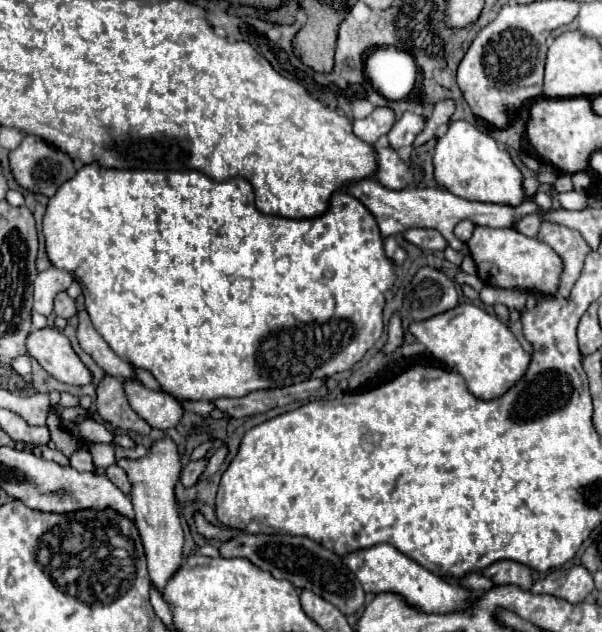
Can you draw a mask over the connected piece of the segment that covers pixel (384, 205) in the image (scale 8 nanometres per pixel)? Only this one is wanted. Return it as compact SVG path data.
M375 178L369 180L357 180L357 182L349 182L347 192L353 194L357 200L361 200L371 214L375 216L381 236L387 238L391 234L399 234L407 228L435 228L441 230L448 245L459 251L462 248L462 242L455 238L453 234L453 226L461 220L471 220L475 226L491 226L491 228L513 228L517 226L517 222L525 216L537 210L533 200L525 200L521 206L511 208L511 206L501 206L501 204L483 204L483 202L469 202L463 200L447 190L437 190L437 188L417 188L411 186L407 190L389 190L383 184L379 184Z

